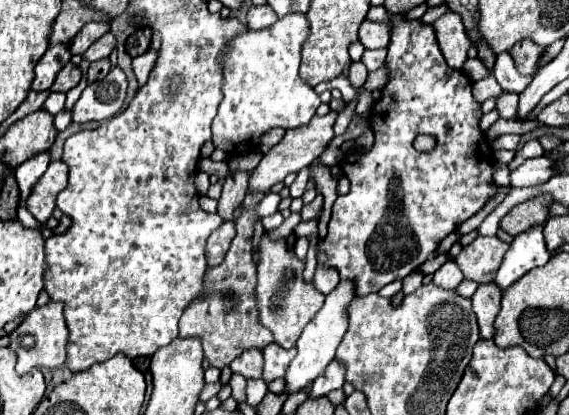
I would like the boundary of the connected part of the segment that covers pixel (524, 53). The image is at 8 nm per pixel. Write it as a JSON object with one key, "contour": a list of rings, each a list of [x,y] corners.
{"contour":[[[525,39],[525,41],[519,41],[517,45],[513,45],[509,49],[509,55],[513,57],[515,67],[519,69],[519,73],[523,73],[523,75],[535,75],[539,57],[543,55],[543,47],[539,47],[533,41]]]}

